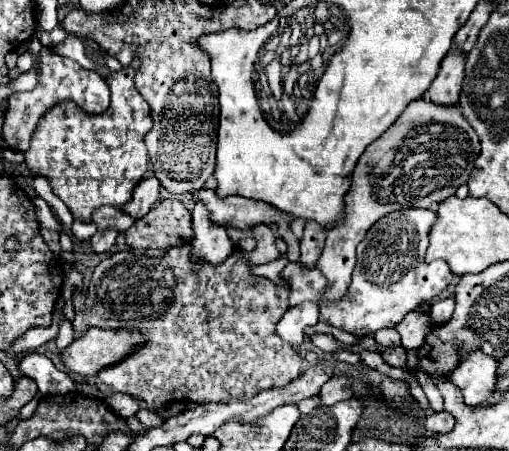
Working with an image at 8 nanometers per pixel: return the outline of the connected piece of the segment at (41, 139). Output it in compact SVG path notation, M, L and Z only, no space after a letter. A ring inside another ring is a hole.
M123 67L121 71L107 75L107 85L111 89L111 105L101 115L85 113L81 107L77 107L73 101L59 101L55 107L49 109L49 113L43 115L43 119L37 123L37 129L33 133L31 145L25 151L25 163L31 173L41 173L53 193L69 207L75 219L79 221L91 221L91 213L99 205L125 205L133 197L135 185L143 179L147 171L147 149L145 149L145 135L153 127L151 123L151 107L149 103L139 95L139 91L133 85L135 67Z

